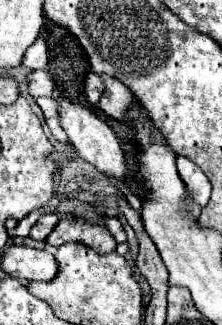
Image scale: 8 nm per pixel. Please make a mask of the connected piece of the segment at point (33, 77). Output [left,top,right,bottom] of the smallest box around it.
[27,70,55,98]

